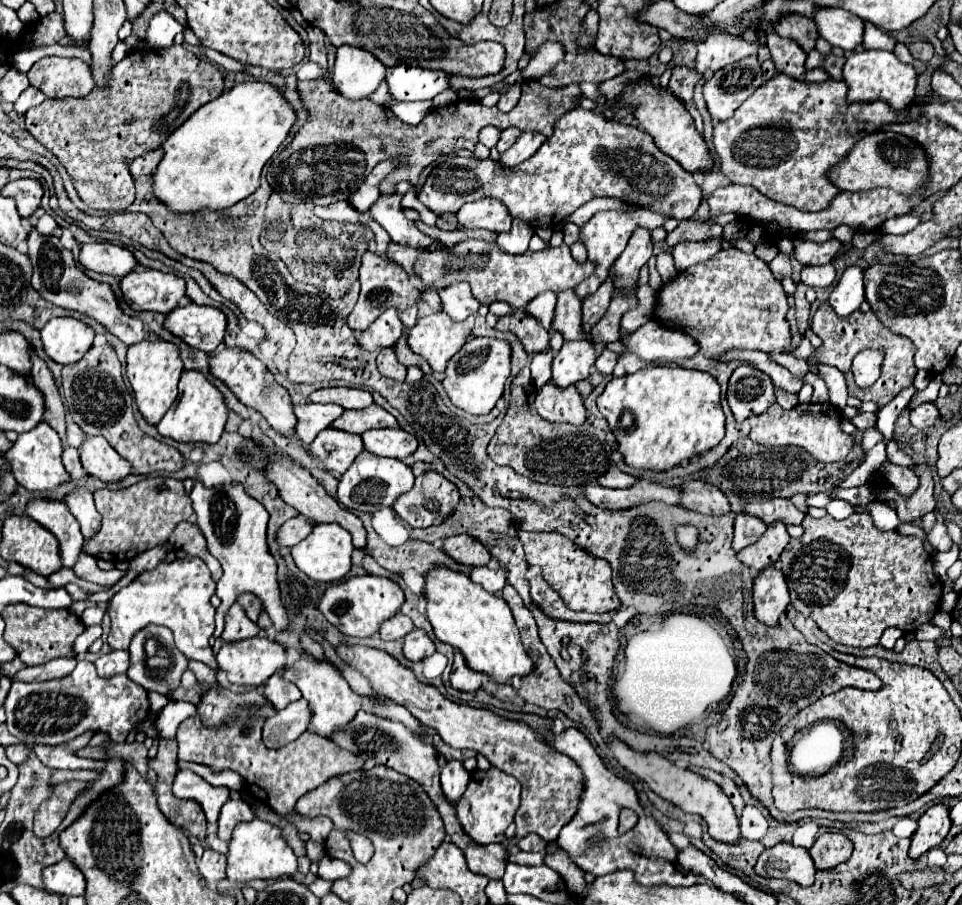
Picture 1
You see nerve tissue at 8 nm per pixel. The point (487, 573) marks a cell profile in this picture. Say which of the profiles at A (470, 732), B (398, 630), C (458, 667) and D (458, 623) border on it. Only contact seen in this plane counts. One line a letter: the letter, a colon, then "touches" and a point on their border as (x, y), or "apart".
A: apart
B: apart
C: apart
D: touches (481, 586)

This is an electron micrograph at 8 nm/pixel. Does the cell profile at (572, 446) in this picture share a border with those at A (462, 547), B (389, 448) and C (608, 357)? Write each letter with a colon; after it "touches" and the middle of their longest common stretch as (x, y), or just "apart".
A: apart
B: apart
C: apart

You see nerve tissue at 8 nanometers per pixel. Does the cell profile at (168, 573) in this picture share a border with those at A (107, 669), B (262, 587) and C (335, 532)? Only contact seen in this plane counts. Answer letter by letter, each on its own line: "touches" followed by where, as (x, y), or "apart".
A: touches (120, 649)
B: touches (214, 622)
C: apart

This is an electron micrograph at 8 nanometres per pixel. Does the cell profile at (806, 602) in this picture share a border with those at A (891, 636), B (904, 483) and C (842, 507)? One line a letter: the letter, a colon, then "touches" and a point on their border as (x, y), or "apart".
A: touches (887, 628)
B: apart
C: touches (839, 519)

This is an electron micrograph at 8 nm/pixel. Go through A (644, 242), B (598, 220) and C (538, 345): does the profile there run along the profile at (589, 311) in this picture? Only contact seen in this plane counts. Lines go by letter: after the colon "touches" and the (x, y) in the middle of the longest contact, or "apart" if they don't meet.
A: touches (612, 286)
B: touches (595, 290)
C: apart

